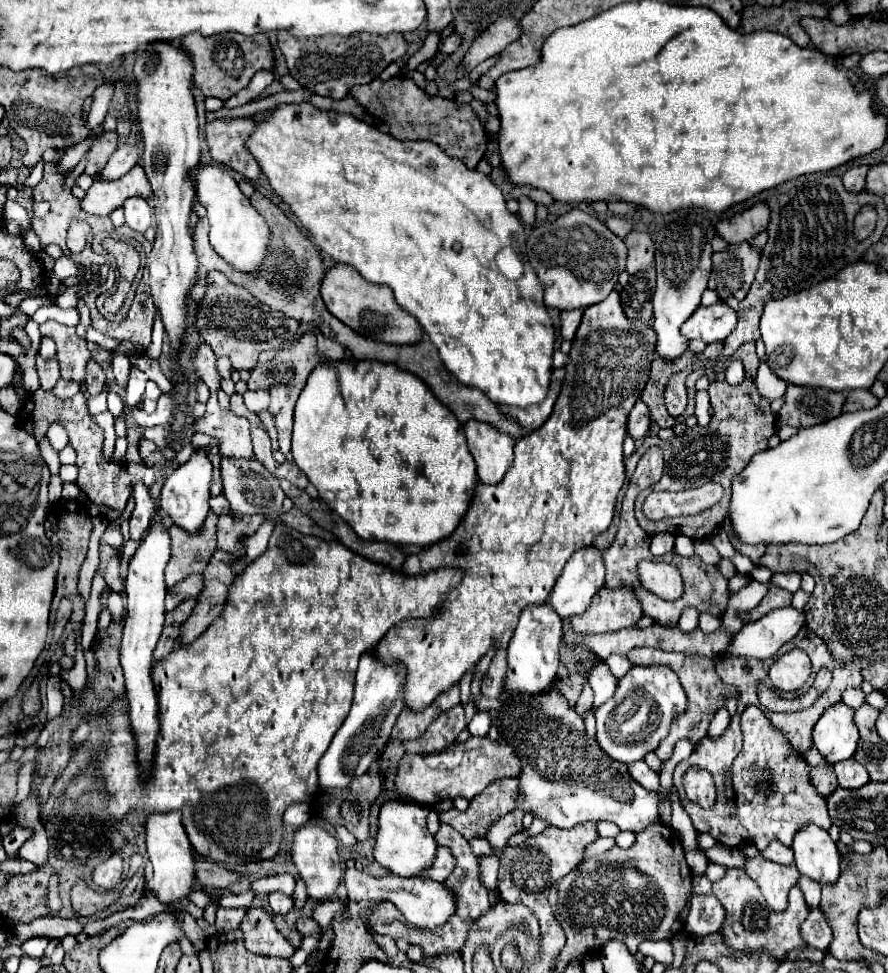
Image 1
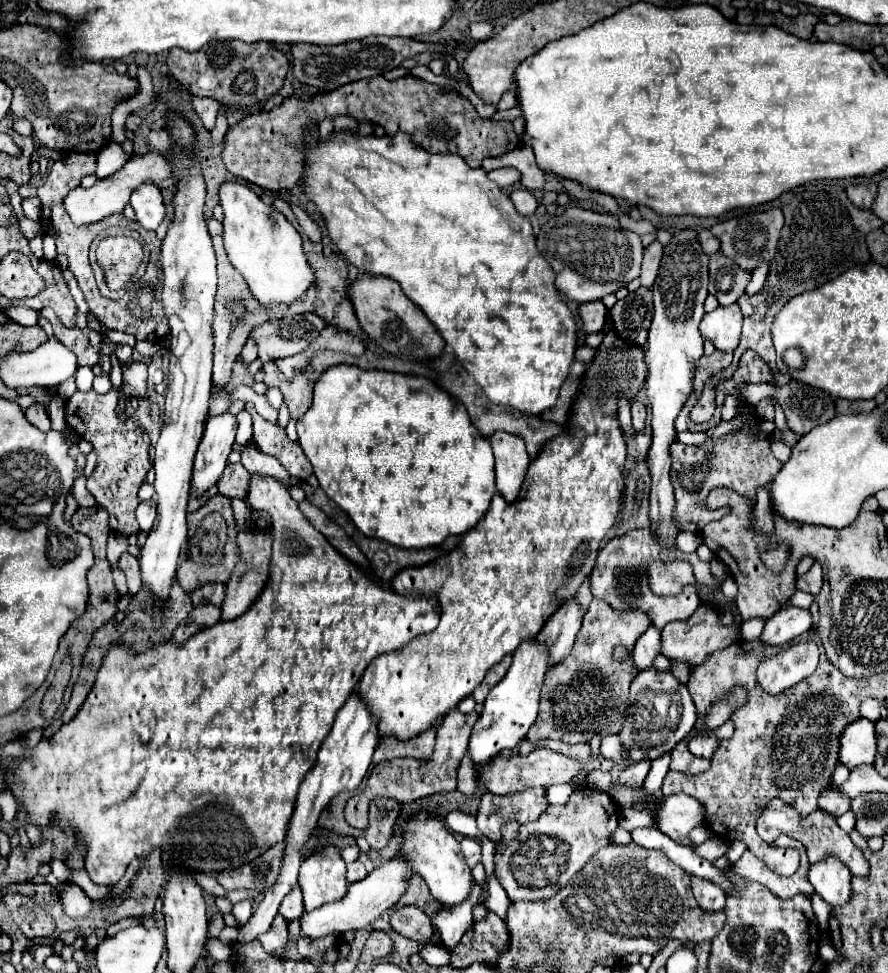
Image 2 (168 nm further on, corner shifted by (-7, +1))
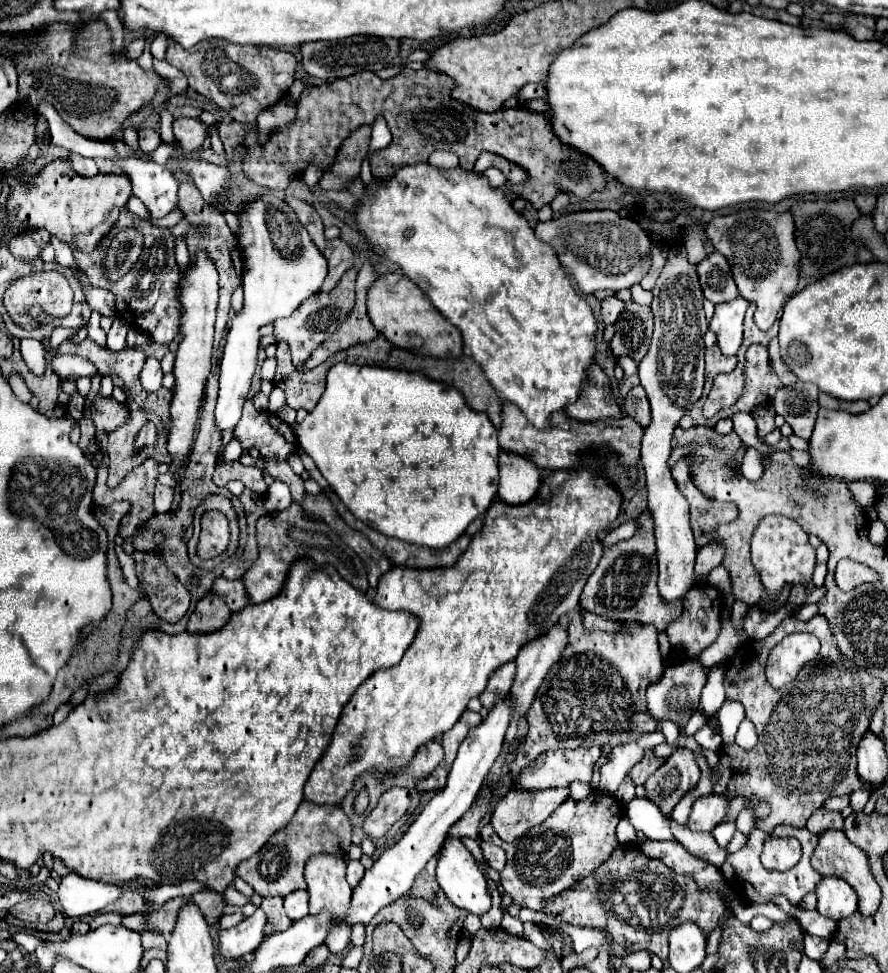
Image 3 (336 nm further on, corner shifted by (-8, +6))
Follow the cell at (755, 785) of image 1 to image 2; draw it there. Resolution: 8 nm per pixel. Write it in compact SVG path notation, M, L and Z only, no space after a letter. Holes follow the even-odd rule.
M772 800L770 806L762 812L762 816L758 818L758 826L756 826L758 834L762 840L766 842L774 842L780 834L786 834L786 836L792 836L796 840L800 840L806 850L808 850L808 858L810 858L810 864L816 864L818 860L822 860L824 856L836 856L838 860L842 860L848 870L854 874L854 876L868 876L868 862L864 858L864 854L852 844L850 836L836 824L836 818L828 816L826 812L814 812L810 814L808 818L800 818L796 810L792 810L790 806L786 806L784 802L780 800Z

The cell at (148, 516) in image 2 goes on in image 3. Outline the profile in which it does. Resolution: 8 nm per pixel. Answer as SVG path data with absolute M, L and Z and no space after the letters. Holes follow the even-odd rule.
M157 485L155 487L155 495L153 495L153 505L155 505L155 513L167 513L171 507L175 491L171 487L165 485Z

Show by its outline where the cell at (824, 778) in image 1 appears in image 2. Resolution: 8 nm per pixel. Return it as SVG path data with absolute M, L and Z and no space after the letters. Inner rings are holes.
M828 788L820 794L820 800L818 800L818 808L822 812L828 812L832 816L842 816L844 812L850 810L850 800L836 788Z

